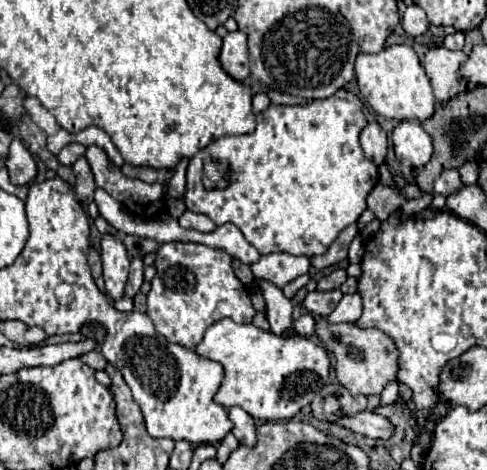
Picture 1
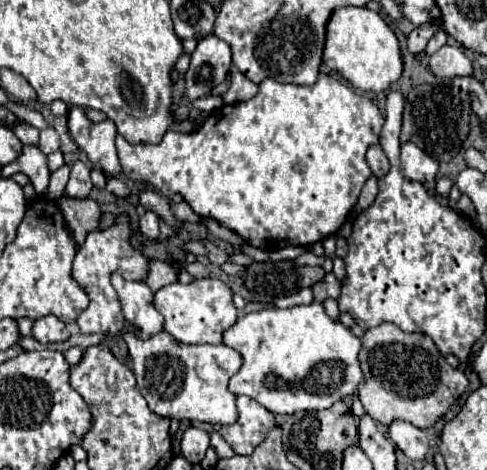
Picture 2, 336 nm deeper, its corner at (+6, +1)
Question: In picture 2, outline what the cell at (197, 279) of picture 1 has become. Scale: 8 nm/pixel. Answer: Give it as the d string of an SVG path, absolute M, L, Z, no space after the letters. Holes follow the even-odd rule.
M206 277L206 279L194 279L192 283L172 283L154 293L154 307L164 315L164 329L180 343L208 343L208 345L218 345L222 343L222 331L226 331L230 325L236 323L238 319L238 309L232 301L232 289L216 279L216 277Z

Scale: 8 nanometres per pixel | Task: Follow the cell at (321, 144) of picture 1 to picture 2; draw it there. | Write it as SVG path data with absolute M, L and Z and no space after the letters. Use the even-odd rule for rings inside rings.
M320 73L318 81L310 87L304 85L284 85L284 83L276 83L274 79L264 79L260 83L260 91L244 103L234 103L234 105L224 105L222 109L216 109L206 121L204 125L194 131L194 133L178 133L178 131L168 131L164 135L164 139L158 145L130 145L122 135L116 135L116 149L122 155L122 169L124 175L136 183L142 185L150 185L156 191L160 191L166 197L174 197L176 193L182 193L184 201L192 207L194 213L208 217L208 219L216 219L220 225L232 229L234 233L238 233L246 243L250 243L252 247L258 249L272 249L276 243L284 241L284 245L312 245L316 241L324 241L326 237L334 235L340 231L340 227L346 223L350 209L354 209L356 199L364 187L364 183L368 181L368 177L372 175L370 167L366 165L366 149L372 143L378 143L378 135L380 129L384 125L384 117L380 115L378 107L364 95L358 95L356 91L352 91L348 85L342 85L340 81L336 81L330 75Z

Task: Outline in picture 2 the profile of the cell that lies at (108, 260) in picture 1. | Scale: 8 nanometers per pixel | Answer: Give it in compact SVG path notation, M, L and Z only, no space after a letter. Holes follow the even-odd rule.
M118 273L112 275L124 317L140 329L140 337L148 339L162 331L164 317L152 305L152 291L144 281L126 281Z

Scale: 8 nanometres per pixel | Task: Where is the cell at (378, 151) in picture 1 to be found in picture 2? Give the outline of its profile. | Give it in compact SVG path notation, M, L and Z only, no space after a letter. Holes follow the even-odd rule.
M372 145L372 147L368 149L366 161L368 161L368 167L372 169L372 173L374 173L378 179L384 177L384 175L388 173L388 169L390 169L388 159L386 159L386 155L384 155L384 151L382 151L380 145Z

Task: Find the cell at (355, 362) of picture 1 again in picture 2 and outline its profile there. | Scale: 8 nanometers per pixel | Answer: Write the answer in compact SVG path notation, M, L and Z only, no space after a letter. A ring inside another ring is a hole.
M382 323L374 329L368 329L360 341L362 351L358 361L362 363L364 381L362 387L358 387L358 397L364 405L364 411L382 425L402 419L420 429L432 427L468 389L466 375L446 363L428 335L408 335L394 323Z

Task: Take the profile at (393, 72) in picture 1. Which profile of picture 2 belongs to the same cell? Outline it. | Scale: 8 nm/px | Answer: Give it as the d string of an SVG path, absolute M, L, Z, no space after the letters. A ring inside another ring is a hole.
M340 7L332 13L326 27L326 49L320 71L325 74L336 71L362 91L386 91L404 73L398 37L376 11L368 7Z

